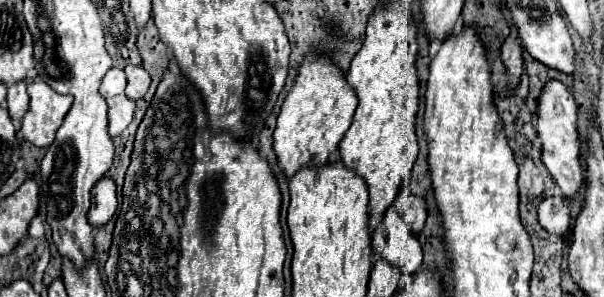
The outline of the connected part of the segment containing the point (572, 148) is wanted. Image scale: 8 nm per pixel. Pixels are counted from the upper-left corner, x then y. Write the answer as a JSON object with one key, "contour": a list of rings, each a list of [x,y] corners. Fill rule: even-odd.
{"contour":[[[549,78],[541,88],[537,100],[537,136],[541,138],[541,160],[547,166],[553,180],[559,184],[563,194],[571,198],[583,182],[583,170],[579,162],[579,138],[577,138],[577,104],[569,88],[555,78]]]}

